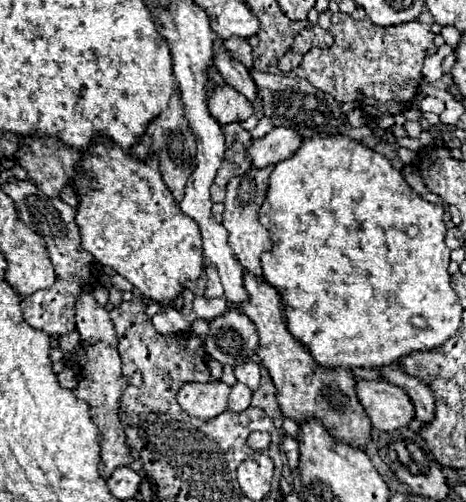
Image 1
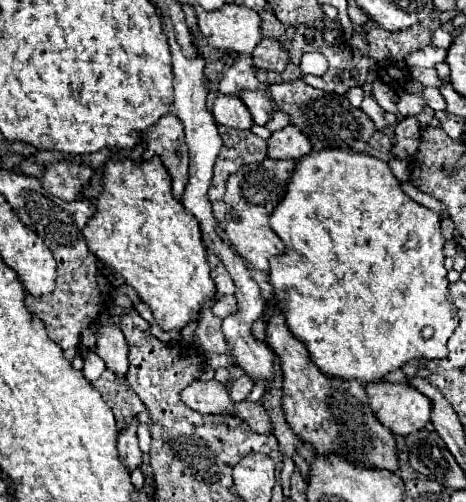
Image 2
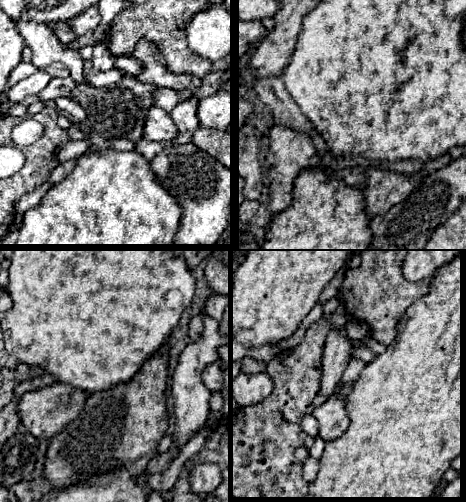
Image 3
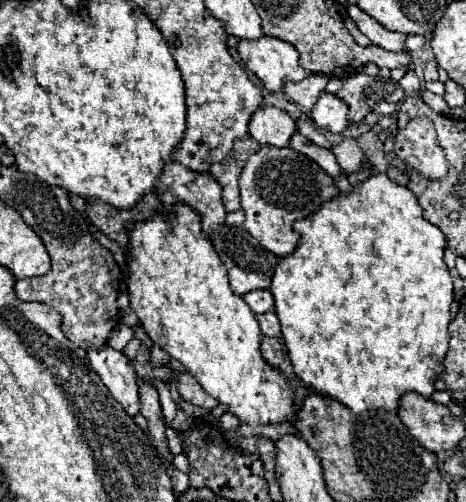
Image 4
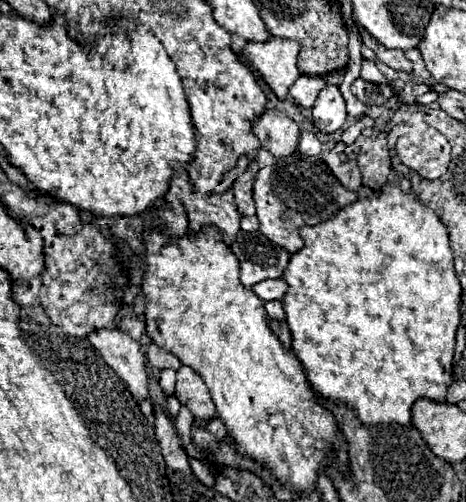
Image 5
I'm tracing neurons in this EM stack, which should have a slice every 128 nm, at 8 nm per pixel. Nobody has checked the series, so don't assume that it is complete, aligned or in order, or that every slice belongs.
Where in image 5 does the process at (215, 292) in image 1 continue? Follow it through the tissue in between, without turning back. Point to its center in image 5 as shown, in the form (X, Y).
(262, 258)

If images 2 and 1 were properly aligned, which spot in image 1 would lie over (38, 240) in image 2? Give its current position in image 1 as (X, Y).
(41, 238)

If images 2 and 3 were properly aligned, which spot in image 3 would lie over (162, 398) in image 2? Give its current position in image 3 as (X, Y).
(297, 393)

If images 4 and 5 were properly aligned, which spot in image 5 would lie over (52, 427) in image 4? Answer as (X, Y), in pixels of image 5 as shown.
(62, 426)

